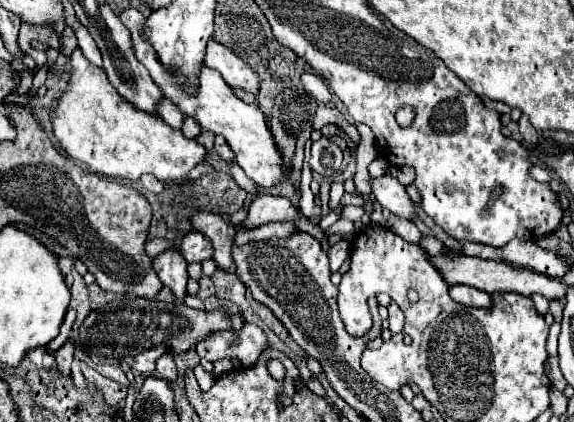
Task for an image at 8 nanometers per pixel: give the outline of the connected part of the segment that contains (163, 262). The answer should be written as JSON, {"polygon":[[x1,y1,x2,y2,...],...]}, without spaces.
{"polygon":[[166,249,160,255,152,259,154,271,160,277,160,281,172,289,178,301,184,301,186,297,186,281,188,281,188,271,186,271,186,259,180,255,178,249]]}

